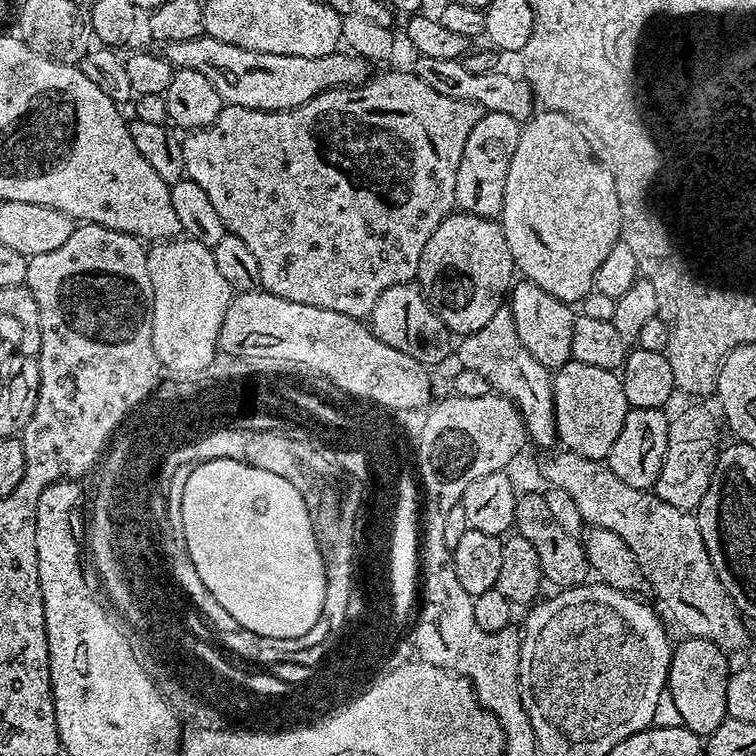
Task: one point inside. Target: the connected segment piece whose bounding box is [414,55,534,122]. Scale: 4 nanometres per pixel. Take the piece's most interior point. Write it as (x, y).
(493, 91)

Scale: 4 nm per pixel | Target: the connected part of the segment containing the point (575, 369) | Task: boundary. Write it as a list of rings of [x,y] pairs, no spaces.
[[[573,359],[559,365],[552,381],[552,411],[559,443],[565,449],[603,461],[618,430],[622,430],[629,407],[623,379],[613,369],[586,366]]]

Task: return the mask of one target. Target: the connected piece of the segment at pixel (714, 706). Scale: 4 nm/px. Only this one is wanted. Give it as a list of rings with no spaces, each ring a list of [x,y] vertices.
[[[688,636],[679,645],[675,645],[672,660],[666,669],[668,692],[680,715],[679,723],[701,738],[707,737],[728,716],[726,690],[730,667],[728,668],[726,659],[727,655],[716,644]]]

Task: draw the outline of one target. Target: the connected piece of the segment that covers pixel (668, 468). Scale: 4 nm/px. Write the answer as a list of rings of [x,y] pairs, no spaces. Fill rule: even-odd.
[[[694,406],[677,417],[674,416],[668,423],[666,450],[659,476],[652,487],[656,497],[676,509],[694,510],[706,492],[719,448],[718,430],[713,416],[708,411]]]

